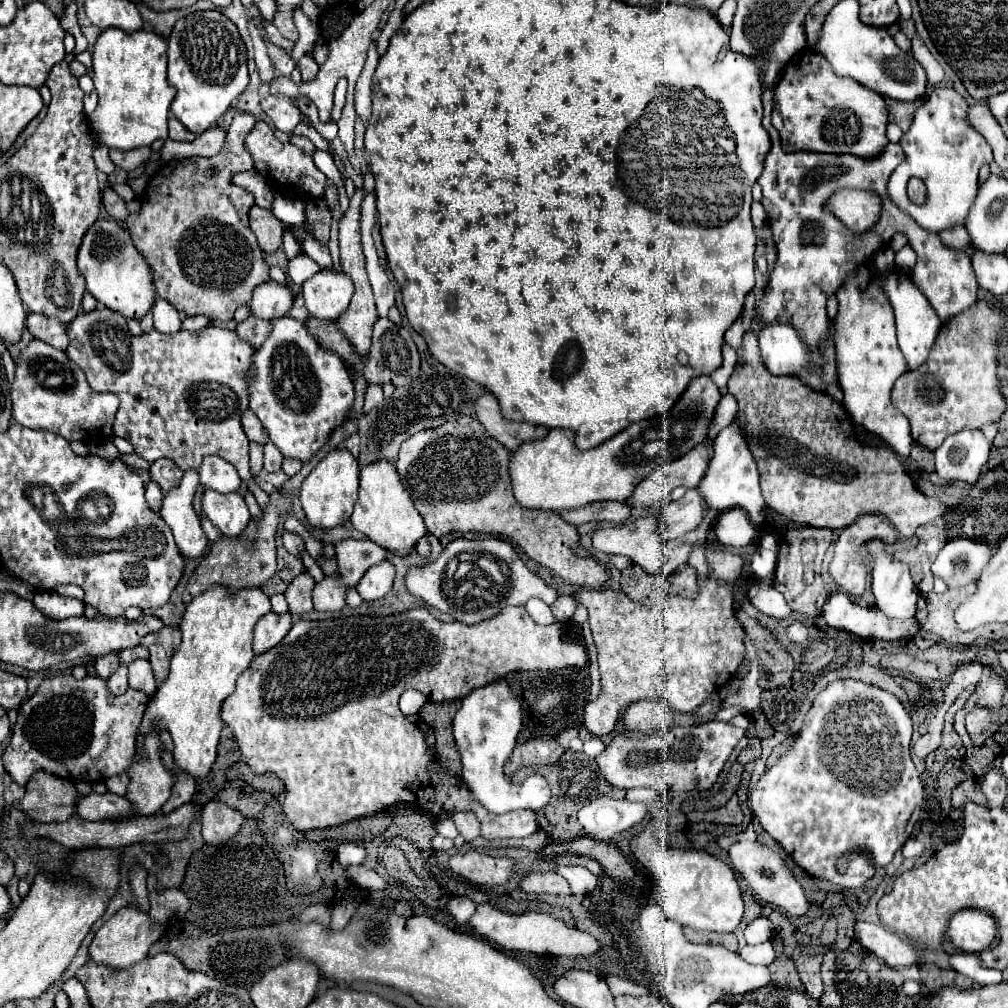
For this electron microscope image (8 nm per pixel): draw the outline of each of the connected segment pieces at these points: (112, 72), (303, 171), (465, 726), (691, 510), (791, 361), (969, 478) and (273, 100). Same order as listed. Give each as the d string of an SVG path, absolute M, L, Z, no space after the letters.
M105 29L93 47L93 81L99 93L99 105L89 117L91 129L97 133L99 143L109 149L137 149L149 147L155 139L167 139L167 117L169 105L175 97L175 87L167 83L167 43L153 31L125 33L121 29Z
M257 121L253 131L247 135L245 139L245 145L253 157L253 163L255 163L255 169L263 175L263 177L269 177L273 179L275 183L285 183L287 185L287 191L291 193L299 193L303 197L309 197L309 199L319 199L323 197L325 193L325 187L327 187L327 177L315 167L313 163L313 155L297 149L295 145L291 143L281 143L275 135L273 135L273 127L269 127L265 121Z
M505 679L487 683L467 697L463 697L463 705L453 719L455 743L463 761L463 781L473 791L477 801L491 813L507 813L515 809L541 809L549 803L551 791L547 779L541 775L531 775L523 783L511 783L503 773L503 765L509 759L511 749L515 747L519 729L521 729L523 709L519 699L513 695L511 687Z
M689 489L681 499L671 501L659 515L659 533L663 541L677 539L693 531L703 519L703 499L699 491Z
M789 323L765 327L757 339L765 367L773 375L791 375L803 371L803 367L807 369L811 353Z
M963 429L935 451L935 473L947 481L975 483L987 467L991 441L977 429Z
M269 95L261 101L261 107L271 117L275 129L291 133L301 121L301 111L295 105L295 99L289 95Z

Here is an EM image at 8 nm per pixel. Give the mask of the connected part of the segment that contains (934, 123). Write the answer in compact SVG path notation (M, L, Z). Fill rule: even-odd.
M933 89L929 91L927 103L917 109L911 129L901 139L901 147L907 157L889 179L889 195L903 211L929 231L941 233L955 223L963 225L969 207L975 201L979 169L993 161L987 141L965 121L967 107L967 101L953 89ZM911 177L919 177L927 187L927 197L921 205L915 205L907 197L907 181Z

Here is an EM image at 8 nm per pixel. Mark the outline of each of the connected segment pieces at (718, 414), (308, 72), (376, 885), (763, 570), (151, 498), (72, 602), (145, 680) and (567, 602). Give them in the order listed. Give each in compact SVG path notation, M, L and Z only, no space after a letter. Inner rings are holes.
M731 395L719 399L719 407L715 407L715 423L711 423L711 435L707 435L707 443L711 443L723 427L727 427L737 413L737 401Z
M303 55L303 57L299 59L297 67L299 67L301 75L303 75L303 81L311 81L311 79L315 79L315 75L317 75L317 71L319 71L319 65L317 65L315 59L309 57L309 55Z
M363 865L347 867L347 875L361 889L385 889L389 885L377 871L371 871L371 869L363 867Z
M759 549L759 551L753 555L753 559L751 559L753 573L755 573L757 577L761 577L761 581L767 583L767 585L771 585L771 581L773 581L775 565L777 565L777 555L775 555L775 551Z
M149 479L149 483L147 483L147 493L145 493L145 497L147 497L149 507L155 509L155 511L159 511L161 499L163 499L163 491L161 491L161 487L159 487L153 479Z
M39 591L33 597L35 607L51 619L67 619L73 615L83 615L83 601L75 597L63 597L55 591Z
M135 659L129 665L129 687L137 689L137 691L143 691L147 695L153 695L157 691L153 667L147 659Z
M561 595L561 597L551 605L551 609L553 609L553 615L555 615L559 621L565 621L565 619L571 619L571 617L575 615L577 605L575 605L573 597L563 597L563 595Z

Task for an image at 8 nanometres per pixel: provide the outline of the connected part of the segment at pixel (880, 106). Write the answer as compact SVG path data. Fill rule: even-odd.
M805 47L803 51L793 57L795 61L791 59L783 67L779 83L775 87L775 105L773 105L771 123L781 135L783 151L787 153L815 151L815 153L837 153L837 155L849 153L863 159L873 159L875 155L881 155L883 147L889 143L885 135L885 127L887 127L885 99L879 93L855 83L853 79L835 75L831 71L831 65L821 55L815 55L813 49Z

